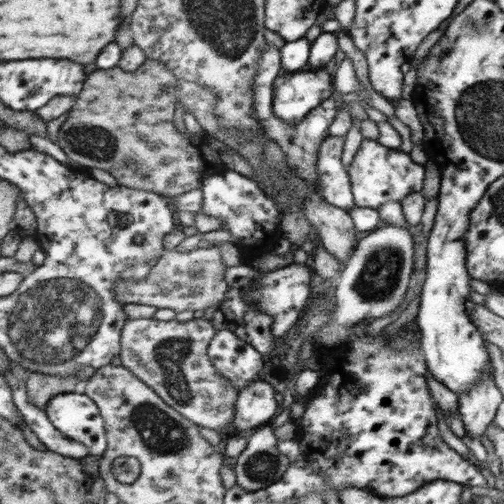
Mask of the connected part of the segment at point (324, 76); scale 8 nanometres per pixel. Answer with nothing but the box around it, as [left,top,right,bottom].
[272,69,333,125]

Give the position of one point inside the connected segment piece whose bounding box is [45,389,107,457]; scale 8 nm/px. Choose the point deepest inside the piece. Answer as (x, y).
(75, 414)

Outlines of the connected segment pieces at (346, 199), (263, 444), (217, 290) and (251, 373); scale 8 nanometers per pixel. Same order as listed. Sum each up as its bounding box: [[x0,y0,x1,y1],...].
[[317,136,355,212],[232,424,289,491],[115,244,229,313],[210,330,266,392]]

